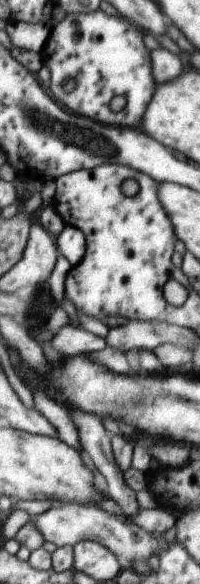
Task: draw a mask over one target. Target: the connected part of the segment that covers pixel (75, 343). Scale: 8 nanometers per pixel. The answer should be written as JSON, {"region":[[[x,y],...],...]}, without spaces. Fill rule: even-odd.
{"region":[[[67,325],[59,330],[59,334],[53,340],[53,346],[65,356],[73,356],[79,352],[103,350],[107,344],[104,338],[97,338],[95,334],[85,332],[83,328],[71,328],[71,325]]]}

